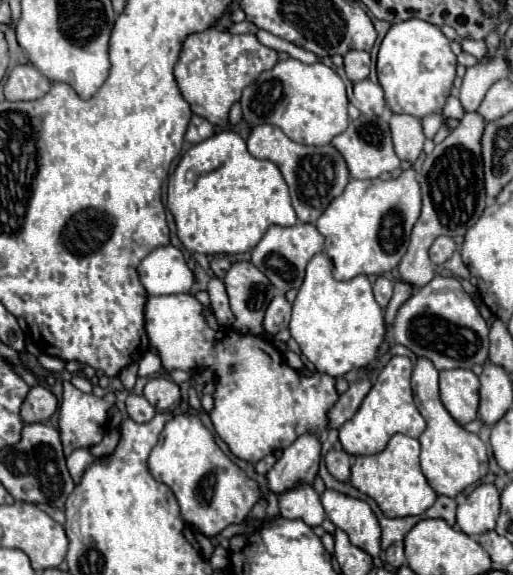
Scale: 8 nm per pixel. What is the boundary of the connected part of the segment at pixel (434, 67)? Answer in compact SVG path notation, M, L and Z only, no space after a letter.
M419 18L397 22L389 28L377 56L377 76L385 90L385 102L395 114L425 118L443 110L455 80L455 54L439 26Z

